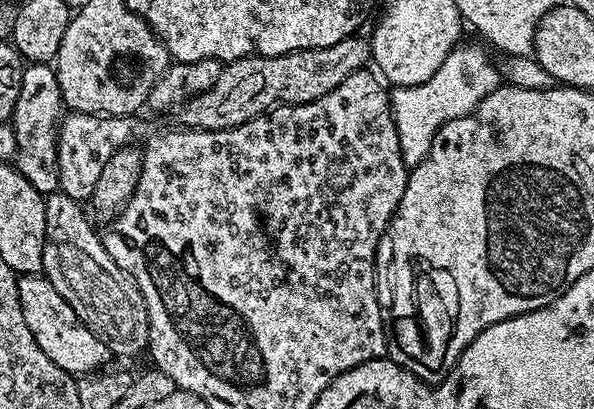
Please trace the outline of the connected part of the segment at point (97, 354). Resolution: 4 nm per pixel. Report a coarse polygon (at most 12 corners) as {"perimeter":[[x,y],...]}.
{"perimeter":[[40,274],[16,285],[22,318],[69,374],[107,365],[108,345]]}

